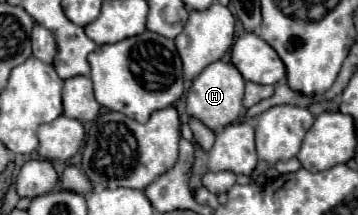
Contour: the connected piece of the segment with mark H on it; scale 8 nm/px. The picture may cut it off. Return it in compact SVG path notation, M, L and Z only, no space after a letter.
M225 61L211 63L193 81L193 85L191 85L189 93L187 93L187 113L191 117L201 119L213 131L219 129L219 127L231 125L243 113L243 103L241 103L243 101L243 87L245 87L245 79L237 71L237 67L233 67L233 63L229 63L229 61L227 63Z

